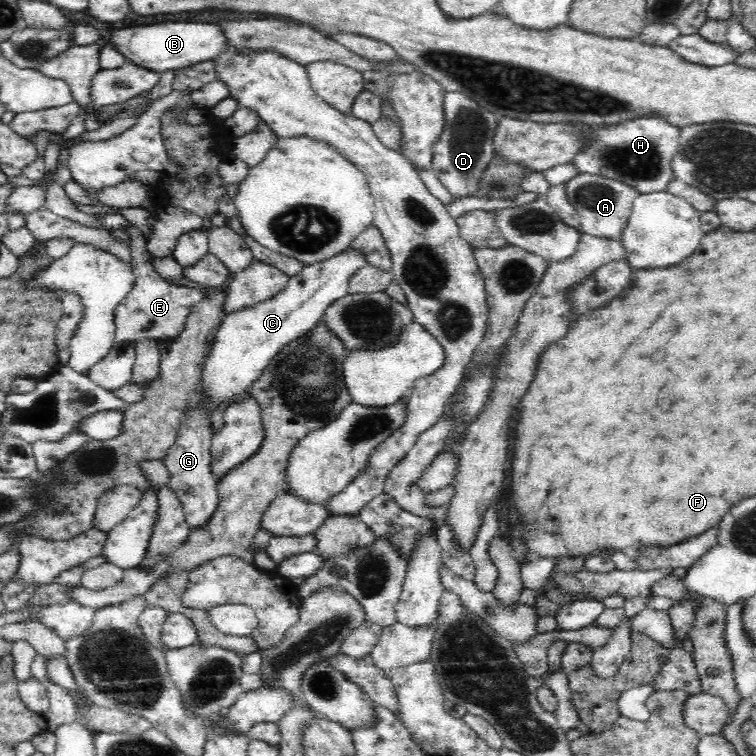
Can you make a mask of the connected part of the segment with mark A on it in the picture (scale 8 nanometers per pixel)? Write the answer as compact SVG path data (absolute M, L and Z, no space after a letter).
M593 172L579 173L565 184L565 191L570 205L579 215L583 233L618 241L621 241L623 231L629 222L633 202L641 193L626 181Z

